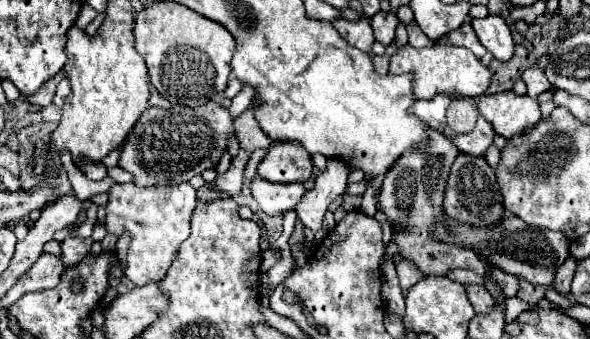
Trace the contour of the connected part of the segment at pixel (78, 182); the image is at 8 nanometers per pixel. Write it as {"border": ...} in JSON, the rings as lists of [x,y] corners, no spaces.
{"border":[[[69,151],[63,153],[63,167],[65,167],[67,175],[69,175],[69,181],[71,181],[73,191],[75,191],[79,201],[87,201],[91,195],[97,195],[97,193],[107,193],[107,189],[115,185],[115,181],[111,177],[105,177],[101,181],[89,181],[81,171],[77,173],[77,167],[73,165],[71,159],[73,157],[71,157]]]}

